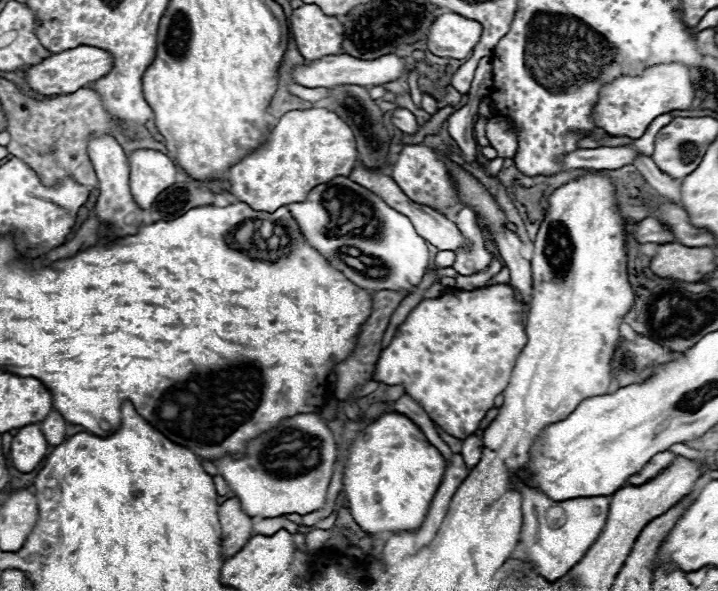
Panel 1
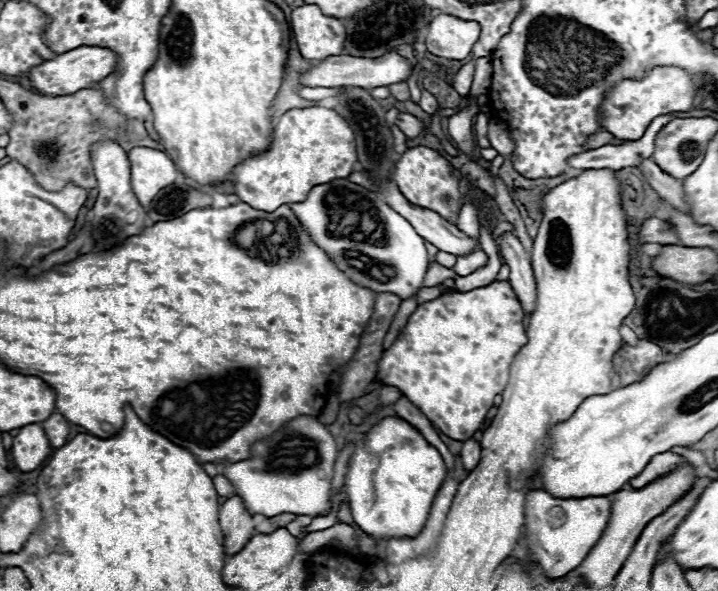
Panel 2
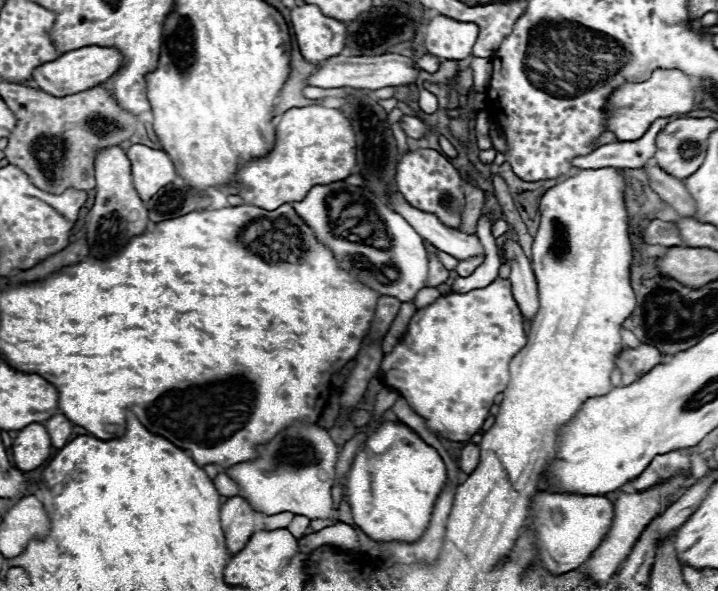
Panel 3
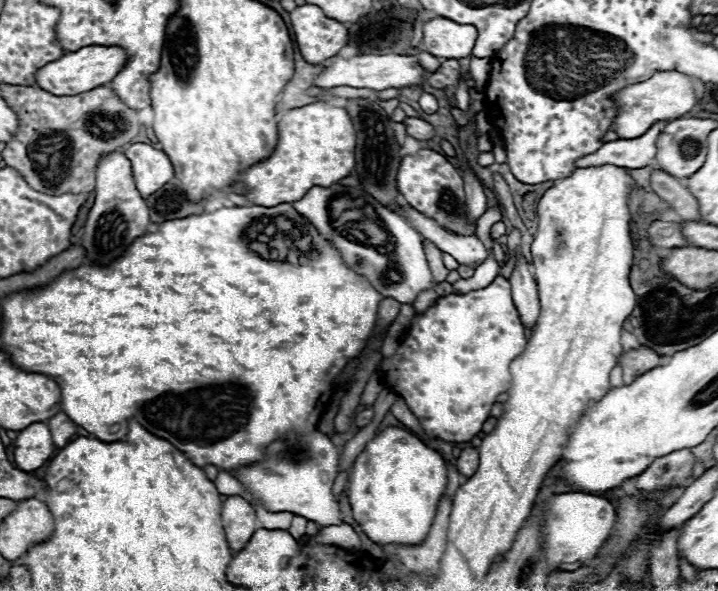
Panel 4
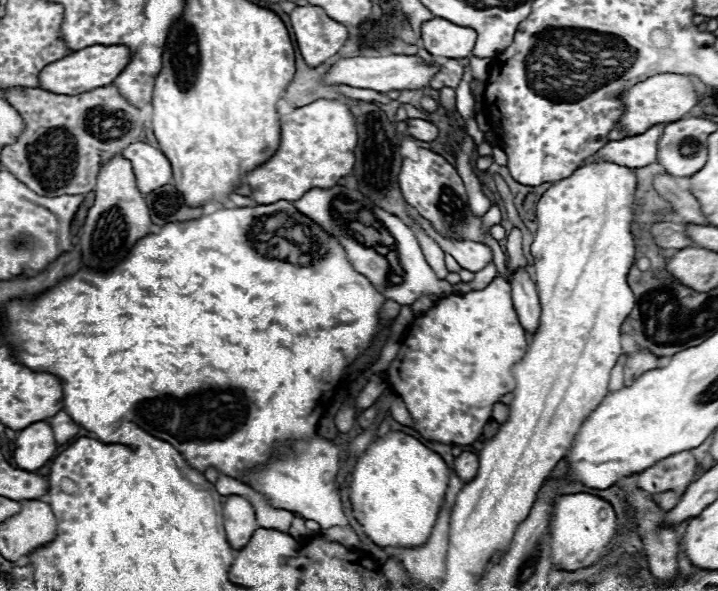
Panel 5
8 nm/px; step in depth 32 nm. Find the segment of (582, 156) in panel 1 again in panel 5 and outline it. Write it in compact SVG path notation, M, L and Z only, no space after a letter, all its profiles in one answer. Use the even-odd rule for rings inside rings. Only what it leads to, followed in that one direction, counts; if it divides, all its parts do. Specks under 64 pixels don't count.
M654 124L640 136L622 138L616 142L604 144L596 154L582 160L582 164L594 164L594 162L614 162L618 166L628 168L644 168L652 162L656 162L656 142L662 134L664 124Z

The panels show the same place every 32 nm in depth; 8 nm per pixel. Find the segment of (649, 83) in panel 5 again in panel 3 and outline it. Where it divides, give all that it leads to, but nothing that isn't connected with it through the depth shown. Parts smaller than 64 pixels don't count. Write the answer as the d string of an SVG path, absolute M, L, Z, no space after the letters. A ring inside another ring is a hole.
M656 68L648 80L644 82L624 82L618 86L606 102L608 122L606 128L616 134L618 140L638 140L646 132L646 128L662 116L686 114L694 106L694 88L690 84L690 76L680 72L678 68Z

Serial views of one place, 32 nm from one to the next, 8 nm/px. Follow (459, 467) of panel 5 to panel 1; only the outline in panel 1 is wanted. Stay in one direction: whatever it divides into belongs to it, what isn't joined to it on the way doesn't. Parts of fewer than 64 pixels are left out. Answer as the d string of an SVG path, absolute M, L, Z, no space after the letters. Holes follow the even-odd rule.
M476 434L464 438L460 454L462 454L462 458L464 458L464 462L466 462L468 468L472 468L474 464L478 464L478 460L482 456L482 438L476 436Z

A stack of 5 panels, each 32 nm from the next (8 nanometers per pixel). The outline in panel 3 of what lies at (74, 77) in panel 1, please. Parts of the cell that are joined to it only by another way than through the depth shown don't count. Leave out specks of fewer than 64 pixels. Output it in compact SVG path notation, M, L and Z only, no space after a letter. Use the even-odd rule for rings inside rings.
M82 46L78 50L70 50L60 54L56 60L50 60L38 68L34 68L32 72L32 82L36 88L40 88L42 92L48 92L52 96L68 96L68 94L76 94L88 88L94 88L102 82L106 82L118 68L122 62L122 54L114 48L102 48L102 46Z

